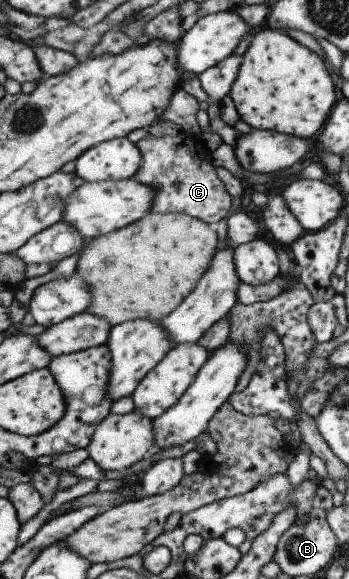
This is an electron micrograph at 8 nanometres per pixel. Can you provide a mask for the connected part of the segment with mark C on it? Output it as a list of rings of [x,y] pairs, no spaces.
[[[180,132],[176,136],[154,137],[149,135],[139,140],[137,145],[142,151],[144,160],[142,169],[133,178],[157,189],[156,203],[151,213],[183,212],[192,215],[194,218],[206,221],[214,227],[216,223],[221,223],[225,217],[233,213],[231,195],[225,189],[225,185],[219,179],[219,175],[215,173],[216,167],[214,166],[211,149],[206,148],[199,137],[200,134]]]

